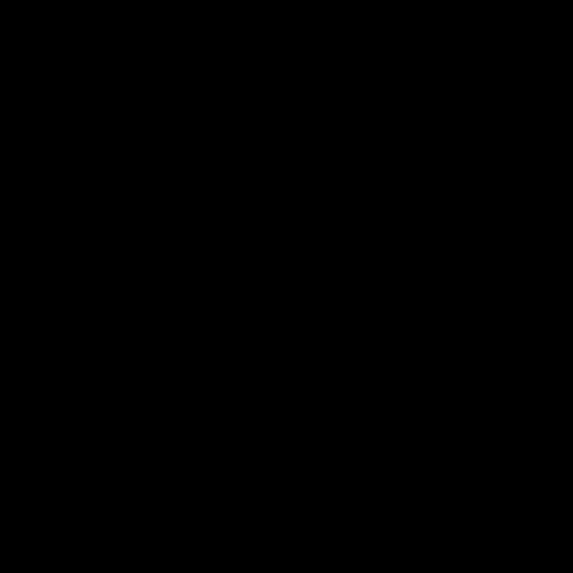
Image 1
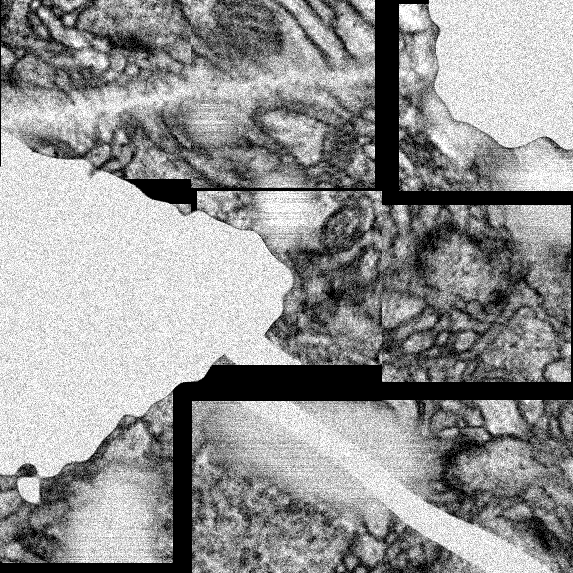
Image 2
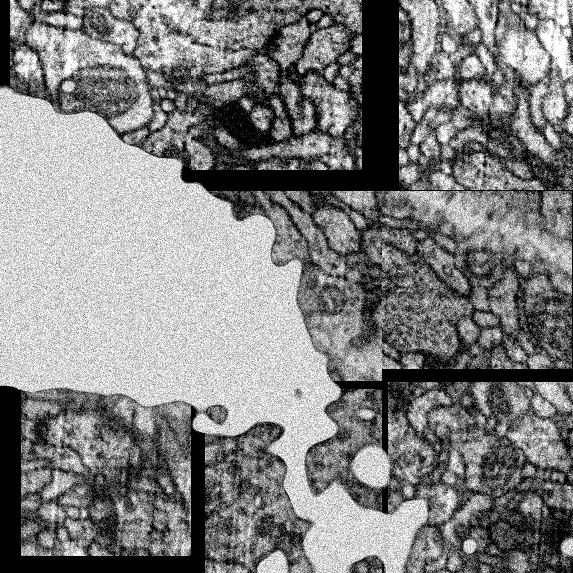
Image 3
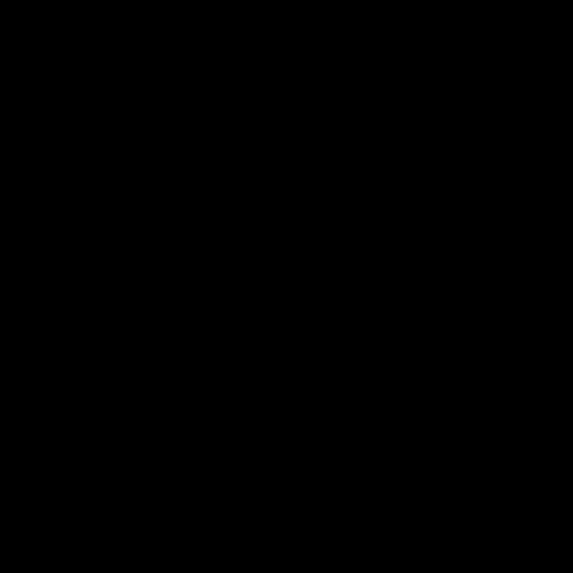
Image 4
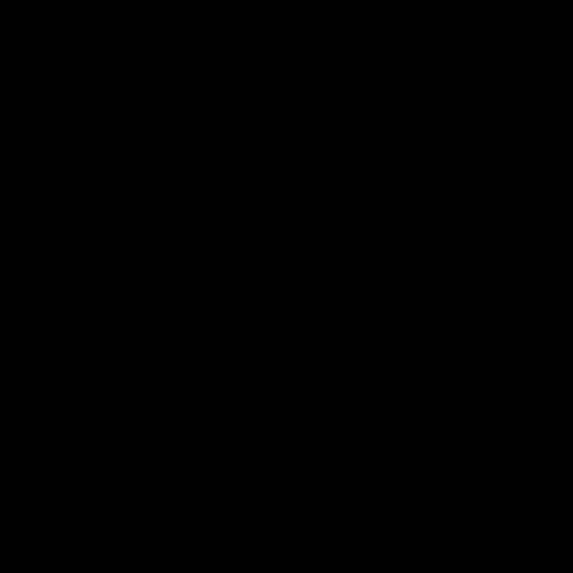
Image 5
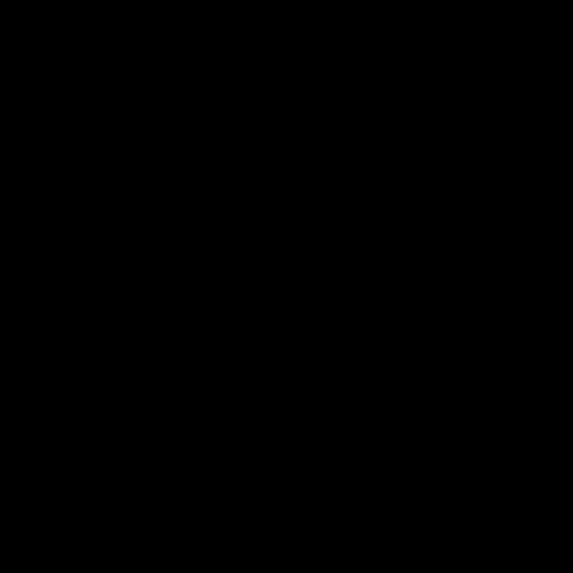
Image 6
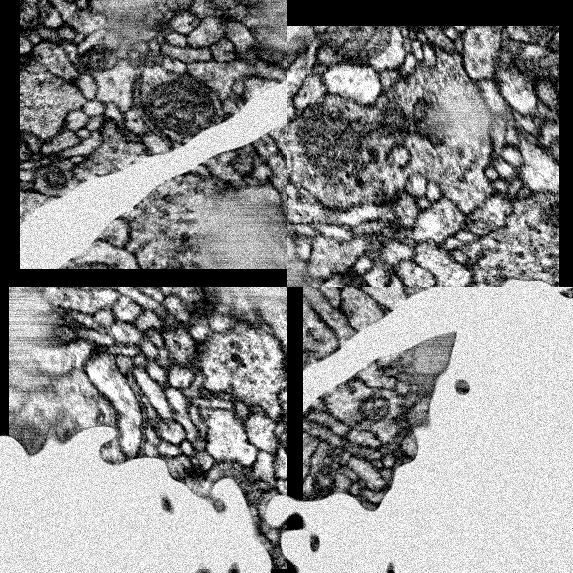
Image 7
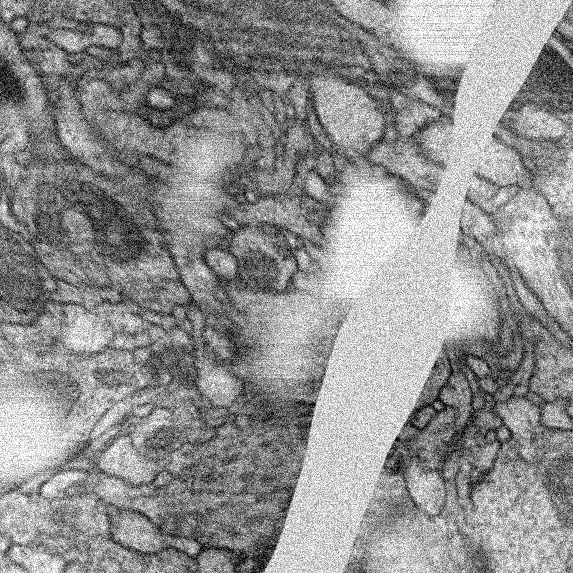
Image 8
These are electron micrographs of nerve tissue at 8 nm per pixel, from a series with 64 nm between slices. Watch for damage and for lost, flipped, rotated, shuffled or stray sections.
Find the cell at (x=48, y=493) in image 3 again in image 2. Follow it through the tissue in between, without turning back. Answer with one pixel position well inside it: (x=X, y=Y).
(x=427, y=321)

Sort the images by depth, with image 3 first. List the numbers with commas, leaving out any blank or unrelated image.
3, 7, 2, 8

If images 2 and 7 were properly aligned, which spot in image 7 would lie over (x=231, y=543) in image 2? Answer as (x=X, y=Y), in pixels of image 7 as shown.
(x=522, y=274)

